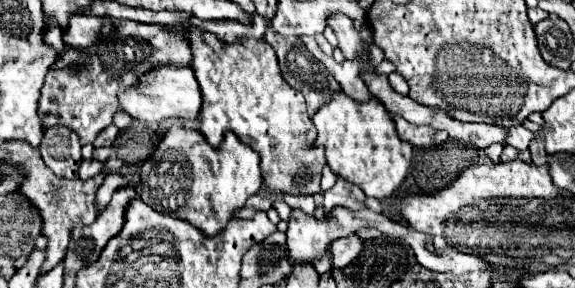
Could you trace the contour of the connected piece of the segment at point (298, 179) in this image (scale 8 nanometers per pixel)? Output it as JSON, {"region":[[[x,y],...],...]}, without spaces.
{"region":[[[182,21],[178,25],[166,25],[170,29],[188,29],[190,31],[190,47],[192,47],[192,63],[194,75],[202,89],[202,115],[200,115],[200,131],[206,141],[218,149],[224,133],[232,131],[242,143],[250,145],[260,155],[262,179],[264,185],[274,193],[290,193],[290,195],[314,195],[320,193],[320,177],[322,167],[326,165],[324,153],[314,149],[314,123],[306,113],[306,103],[300,91],[294,91],[278,69],[278,59],[274,49],[264,39],[238,39],[238,43],[222,43],[216,35],[200,31],[192,27],[190,21]]]}

